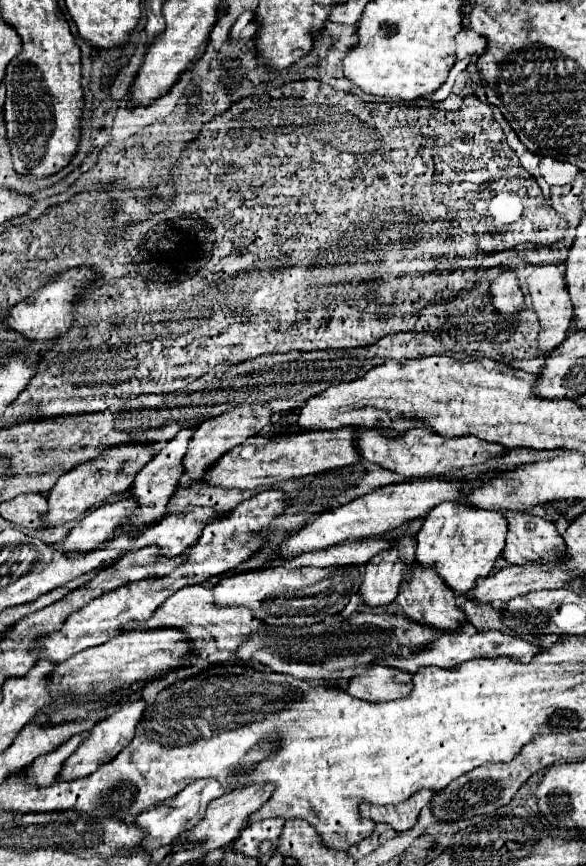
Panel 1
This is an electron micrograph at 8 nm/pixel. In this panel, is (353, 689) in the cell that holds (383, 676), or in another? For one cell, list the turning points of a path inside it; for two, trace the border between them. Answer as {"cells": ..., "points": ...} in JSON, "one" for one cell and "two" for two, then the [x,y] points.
{"cells":"one","points":[[368,680]]}

